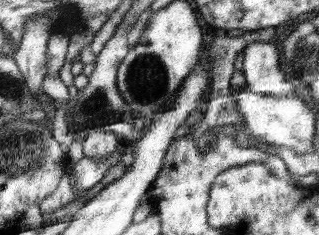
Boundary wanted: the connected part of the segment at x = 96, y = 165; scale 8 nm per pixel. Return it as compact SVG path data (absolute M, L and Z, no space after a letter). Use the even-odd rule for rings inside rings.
M121 147L120 149L116 149L110 157L101 160L84 157L76 164L72 164L72 174L77 177L78 182L76 187L72 187L75 197L77 189L82 191L82 189L87 190L94 187L96 183L100 183L100 181L104 179L106 171L108 171L110 167L114 167L114 165L118 165L120 161L126 160L126 153Z

